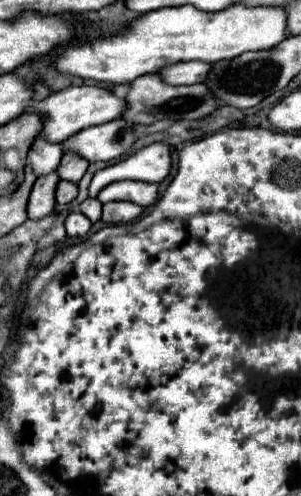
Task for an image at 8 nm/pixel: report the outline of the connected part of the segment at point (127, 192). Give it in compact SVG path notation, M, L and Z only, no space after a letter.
M121 180L103 188L97 200L103 204L113 200L131 200L141 206L151 206L157 200L157 184L139 182L139 180Z

